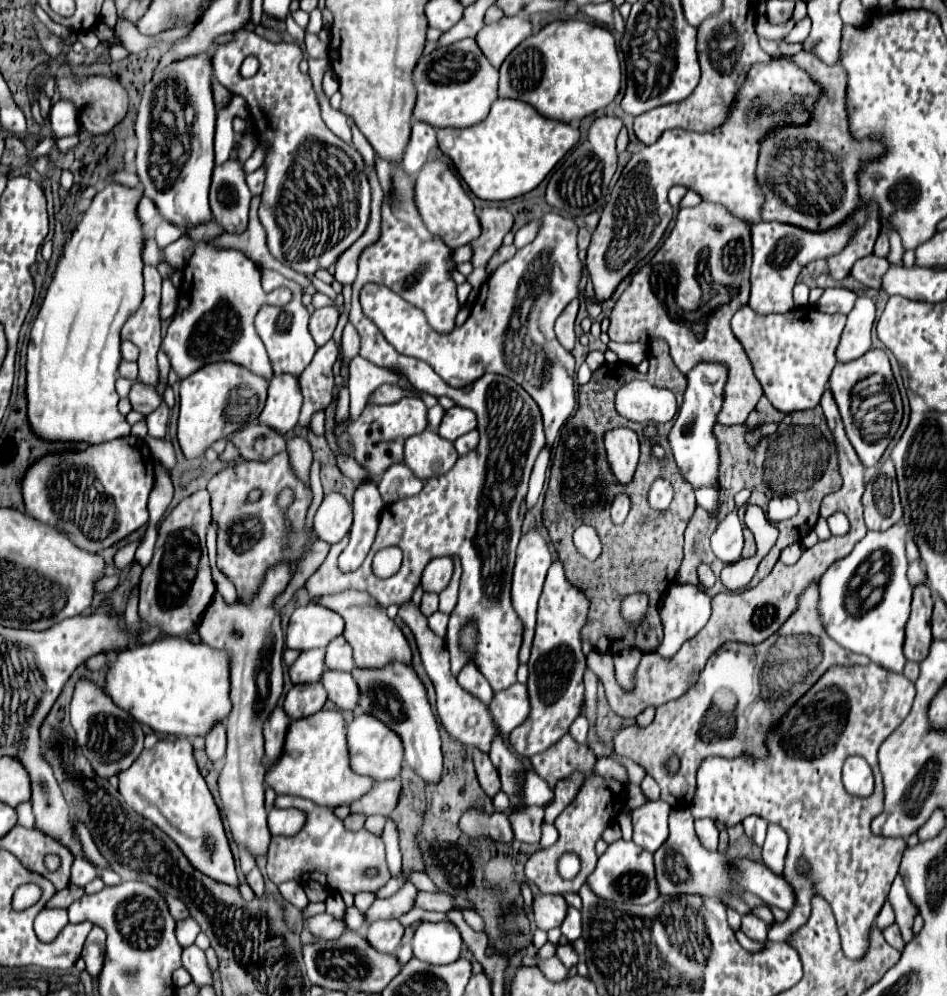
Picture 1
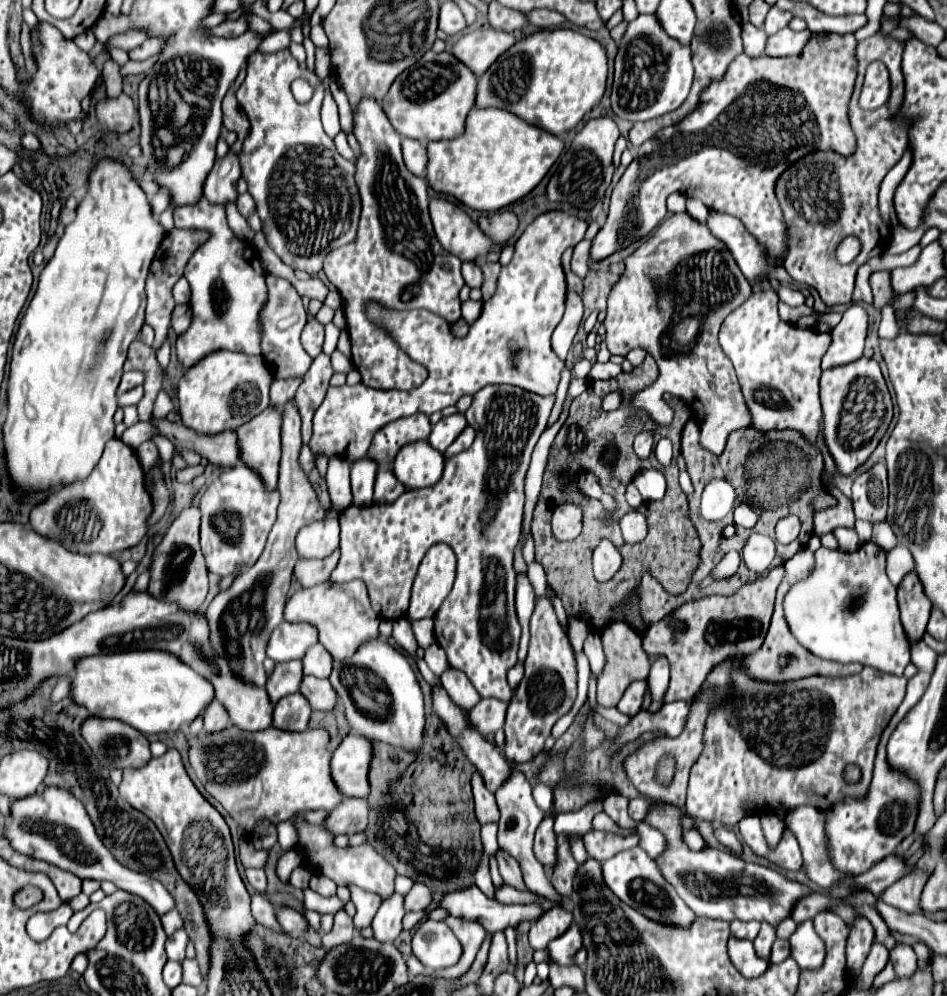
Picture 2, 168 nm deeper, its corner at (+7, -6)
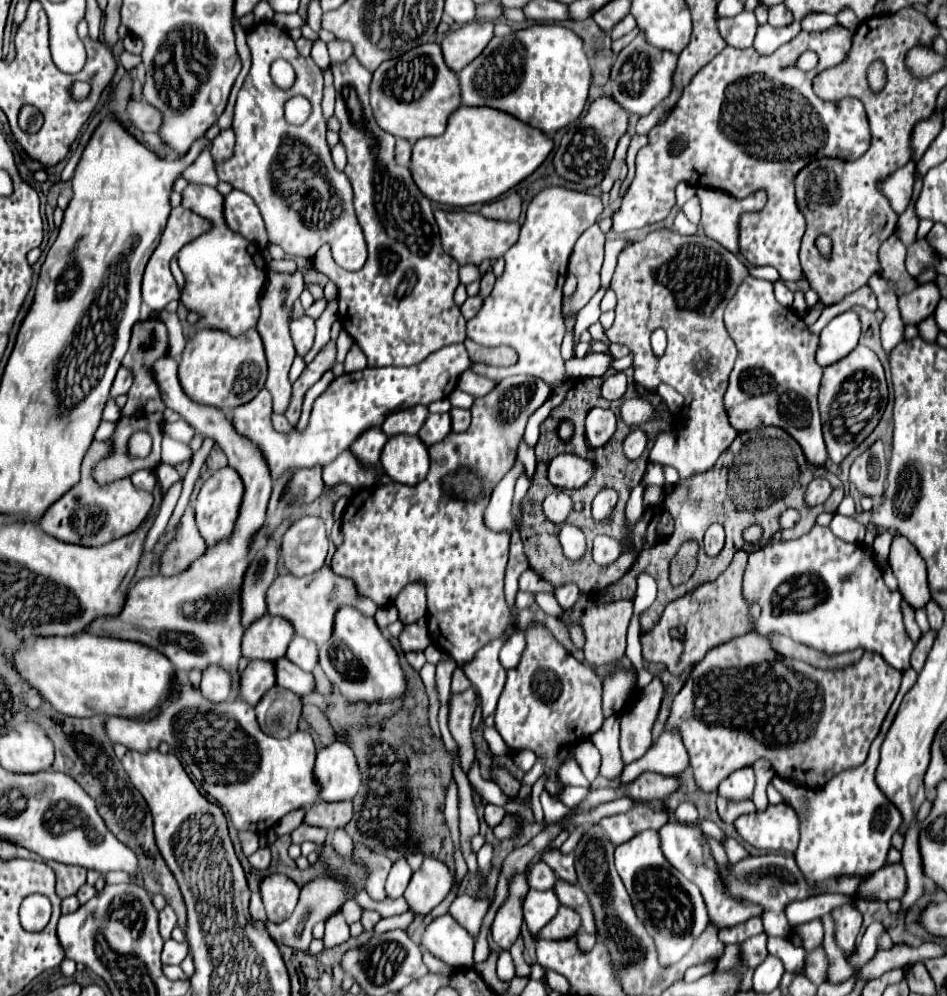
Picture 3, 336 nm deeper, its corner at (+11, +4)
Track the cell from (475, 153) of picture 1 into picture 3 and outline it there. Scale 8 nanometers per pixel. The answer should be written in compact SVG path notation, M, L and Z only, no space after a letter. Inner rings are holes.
M458 107L448 117L448 127L438 137L418 139L412 147L410 173L420 191L434 203L448 207L468 207L474 203L488 203L498 199L510 187L518 185L522 179L532 175L540 163L552 151L552 139L548 139L542 131L518 121L516 117L490 109L490 107Z

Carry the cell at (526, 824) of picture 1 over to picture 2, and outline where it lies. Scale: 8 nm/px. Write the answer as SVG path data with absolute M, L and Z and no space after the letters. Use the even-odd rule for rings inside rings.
M544 817L534 837L534 855L548 869L552 869L556 863L556 833L552 831L552 823L554 819Z

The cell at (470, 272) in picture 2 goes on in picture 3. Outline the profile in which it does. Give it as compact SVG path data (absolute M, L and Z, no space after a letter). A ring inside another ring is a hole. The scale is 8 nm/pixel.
M464 265L464 267L460 267L460 283L462 285L468 285L468 283L472 283L476 279L480 279L480 273L478 273L476 265Z

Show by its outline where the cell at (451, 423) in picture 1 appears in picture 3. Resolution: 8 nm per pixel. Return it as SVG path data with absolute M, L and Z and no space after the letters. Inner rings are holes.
M428 415L428 419L424 421L418 437L424 445L434 445L438 441L442 441L448 433L450 433L450 415Z

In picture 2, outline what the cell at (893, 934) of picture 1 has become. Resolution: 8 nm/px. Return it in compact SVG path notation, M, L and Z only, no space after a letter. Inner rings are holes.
M896 943L890 951L890 961L898 977L910 977L916 971L916 953L906 943Z

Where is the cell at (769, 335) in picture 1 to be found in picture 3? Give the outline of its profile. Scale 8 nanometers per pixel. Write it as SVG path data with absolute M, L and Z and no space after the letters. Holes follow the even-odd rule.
M746 277L740 283L726 307L724 323L738 347L738 359L724 393L730 425L738 433L768 425L780 427L798 441L806 461L814 467L824 467L828 453L816 401L822 367L814 359L818 337L808 331L792 307L782 307L776 301L770 281L754 277Z

